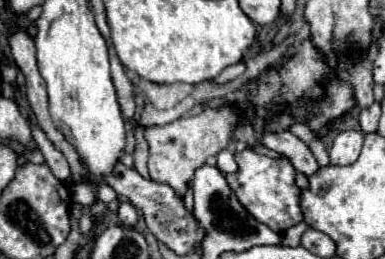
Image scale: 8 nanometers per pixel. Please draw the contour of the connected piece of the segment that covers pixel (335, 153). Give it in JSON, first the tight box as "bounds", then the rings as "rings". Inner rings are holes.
{"bounds":[330,131,364,165],"rings":[[[342,131],[336,135],[332,149],[330,149],[330,163],[332,165],[352,165],[362,149],[364,135],[358,131]]]}

